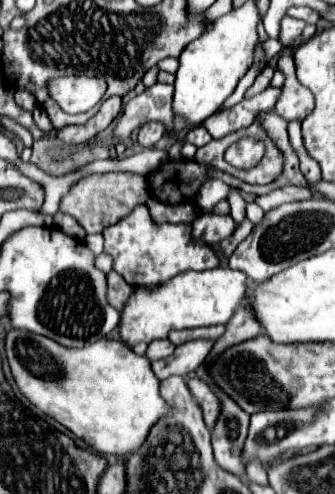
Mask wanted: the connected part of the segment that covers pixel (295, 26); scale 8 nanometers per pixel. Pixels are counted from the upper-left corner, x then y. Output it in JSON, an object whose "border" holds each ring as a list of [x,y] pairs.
{"border":[[[284,16],[284,20],[280,22],[280,26],[282,26],[282,36],[280,36],[280,40],[282,40],[284,44],[288,44],[288,42],[292,42],[296,36],[302,34],[306,22],[304,22],[304,20],[290,18],[290,16]]]}

